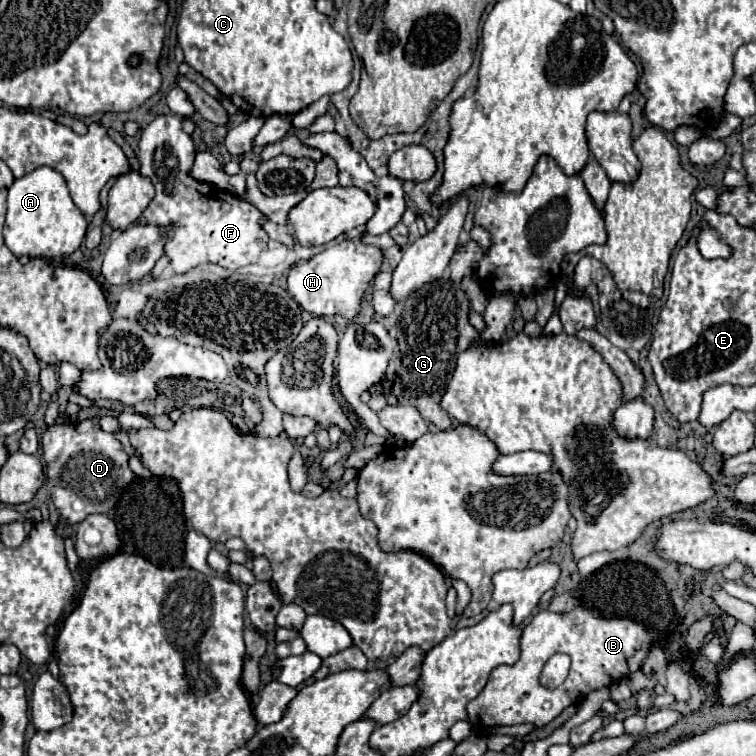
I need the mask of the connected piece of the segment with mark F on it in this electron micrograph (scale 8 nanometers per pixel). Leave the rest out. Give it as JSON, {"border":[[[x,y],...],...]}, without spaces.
{"border":[[[158,115],[144,127],[138,143],[140,173],[152,177],[156,187],[156,197],[150,201],[144,217],[148,223],[162,227],[170,227],[172,223],[178,225],[172,229],[170,243],[164,247],[170,257],[170,267],[176,273],[186,273],[200,263],[218,263],[226,269],[256,263],[260,251],[268,243],[268,235],[260,227],[264,215],[248,201],[196,181],[190,175],[194,155],[194,143],[190,135],[184,133],[178,115]]]}

